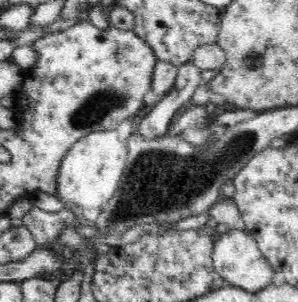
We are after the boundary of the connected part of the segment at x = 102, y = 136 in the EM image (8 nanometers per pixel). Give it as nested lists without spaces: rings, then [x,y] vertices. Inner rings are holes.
[[[113,128],[88,132],[66,152],[58,170],[58,191],[62,203],[72,203],[85,212],[102,207],[114,197],[125,169],[128,146],[120,142]]]

